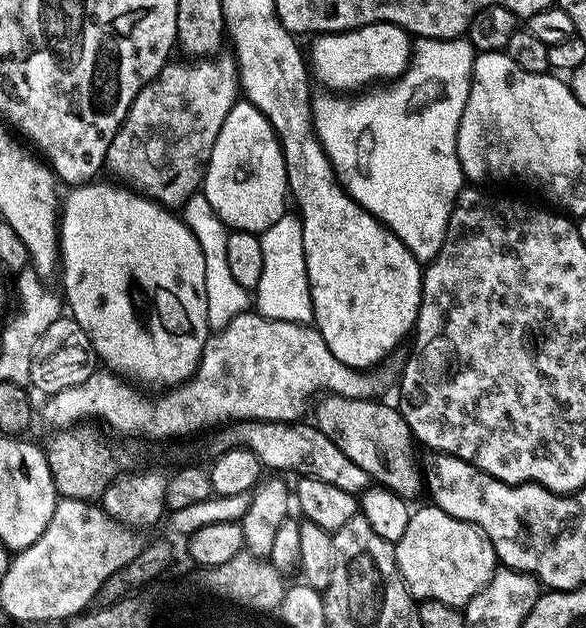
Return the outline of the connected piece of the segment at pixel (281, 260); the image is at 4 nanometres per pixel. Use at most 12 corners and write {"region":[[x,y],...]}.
{"region":[[286,214],[259,233],[254,308],[313,323],[302,222]]}

